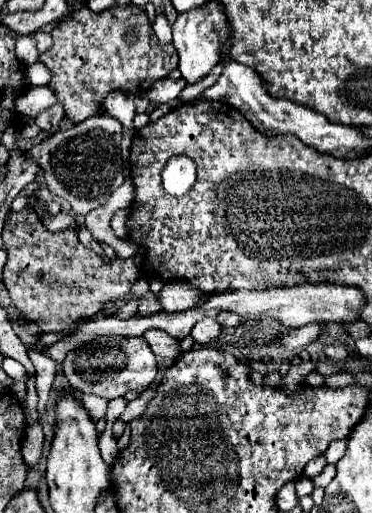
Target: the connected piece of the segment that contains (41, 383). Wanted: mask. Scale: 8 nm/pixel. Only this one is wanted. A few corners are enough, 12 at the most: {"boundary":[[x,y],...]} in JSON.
{"boundary":[[28,345],[28,357],[36,369],[38,409],[44,413],[56,361],[40,355]]}

